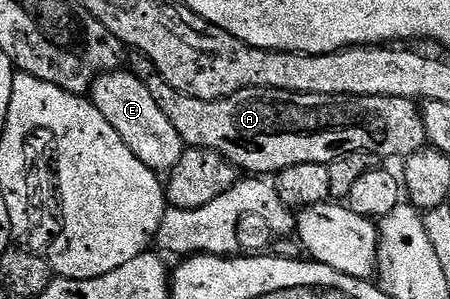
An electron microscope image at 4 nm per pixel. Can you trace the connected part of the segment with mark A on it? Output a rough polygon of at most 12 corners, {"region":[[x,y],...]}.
{"region":[[144,80],[191,149],[249,175],[426,148],[398,97],[244,89],[204,101]]}

